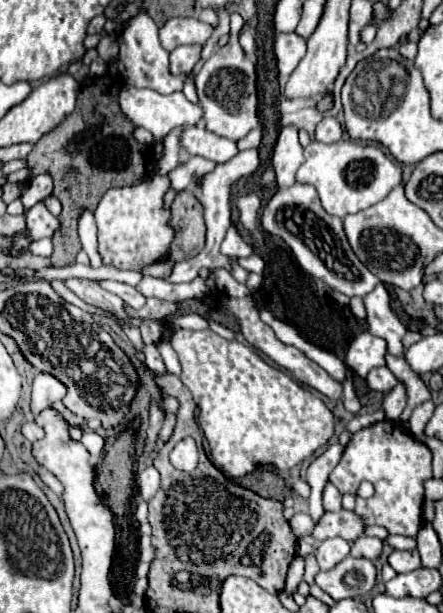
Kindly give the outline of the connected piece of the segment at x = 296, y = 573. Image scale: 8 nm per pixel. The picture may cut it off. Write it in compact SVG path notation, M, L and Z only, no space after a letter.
M297 555L291 565L289 565L289 573L287 573L287 583L285 583L285 591L291 593L297 589L299 581L303 579L303 571L305 571L305 559L301 555Z

